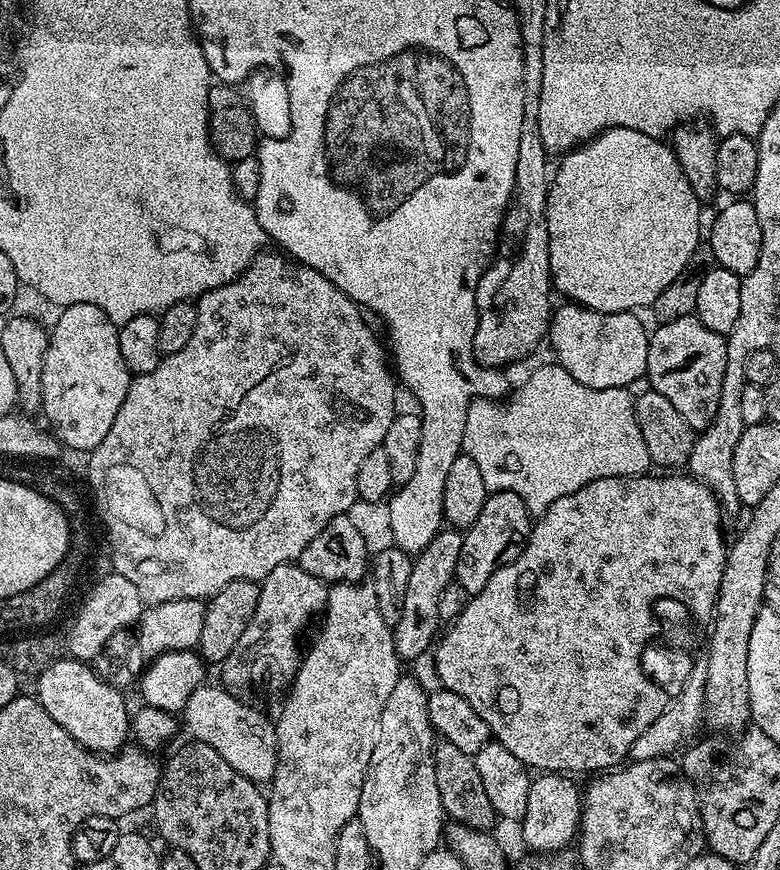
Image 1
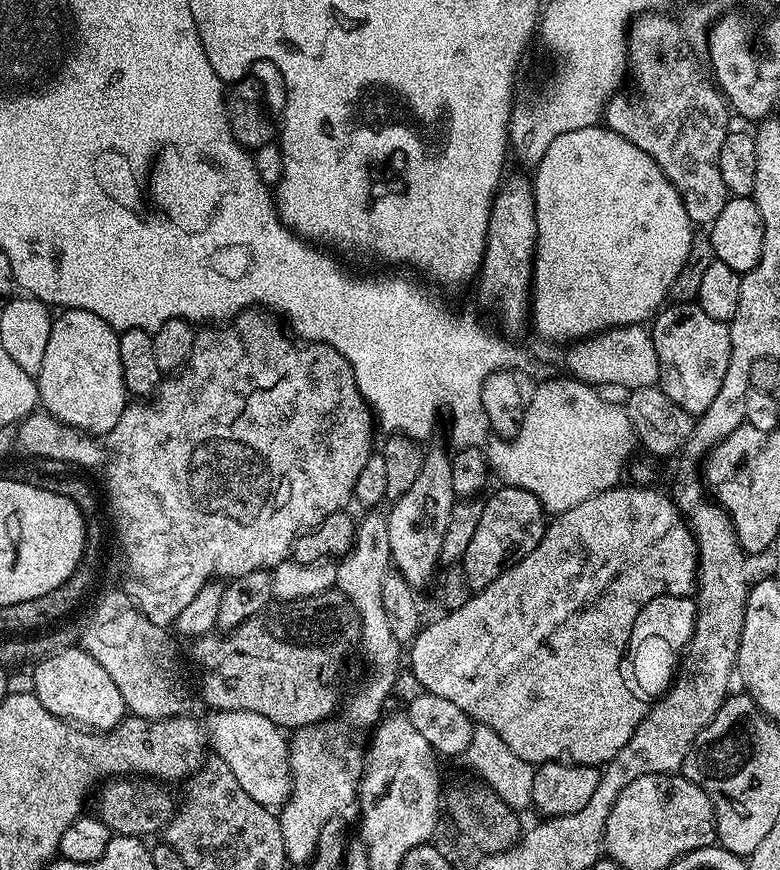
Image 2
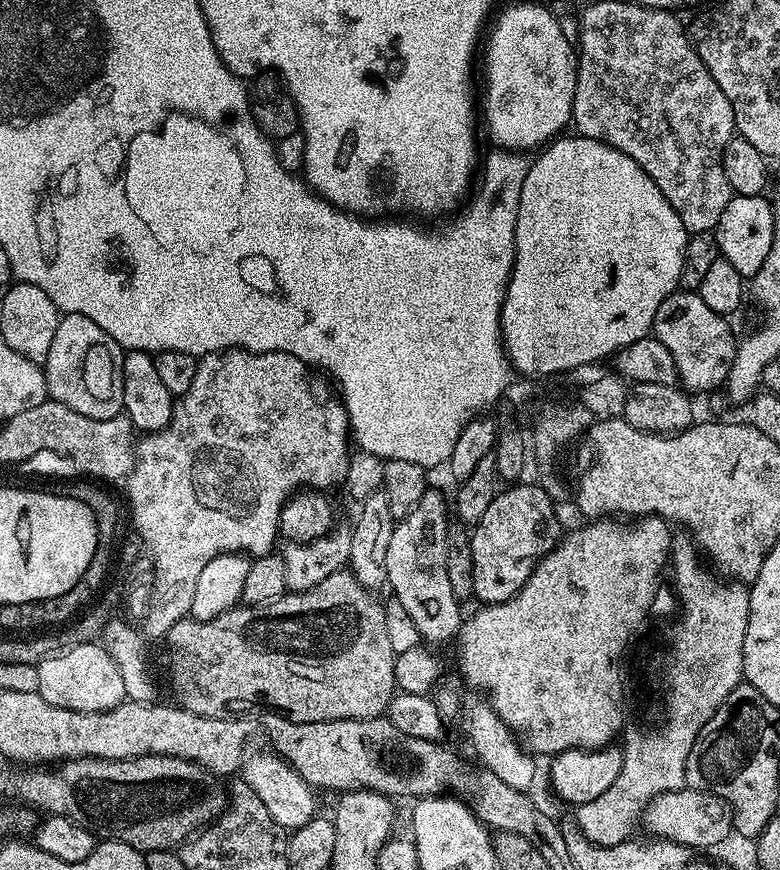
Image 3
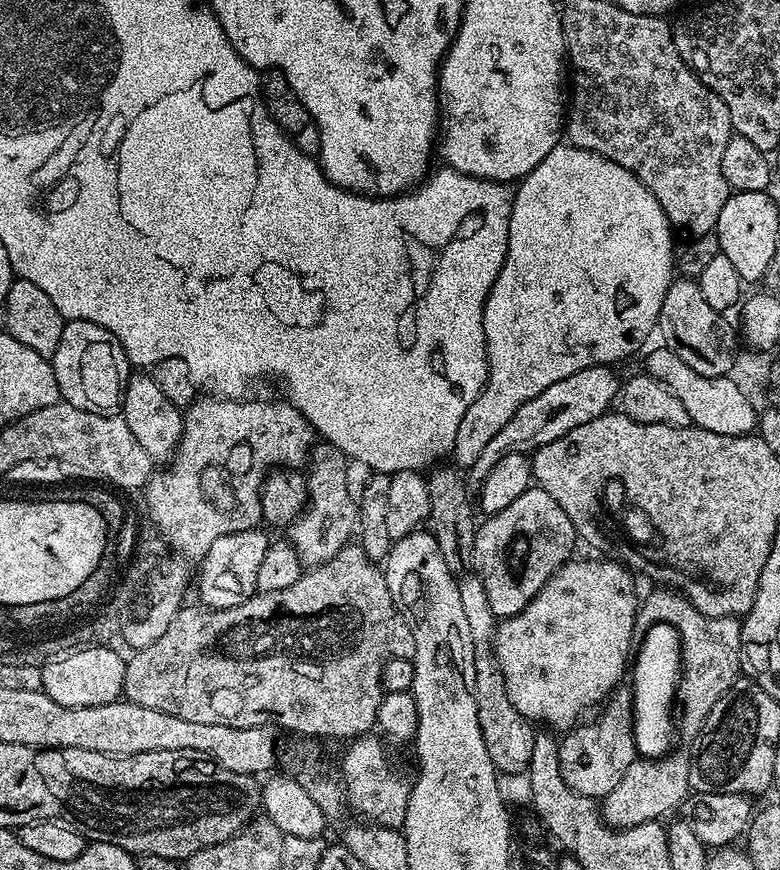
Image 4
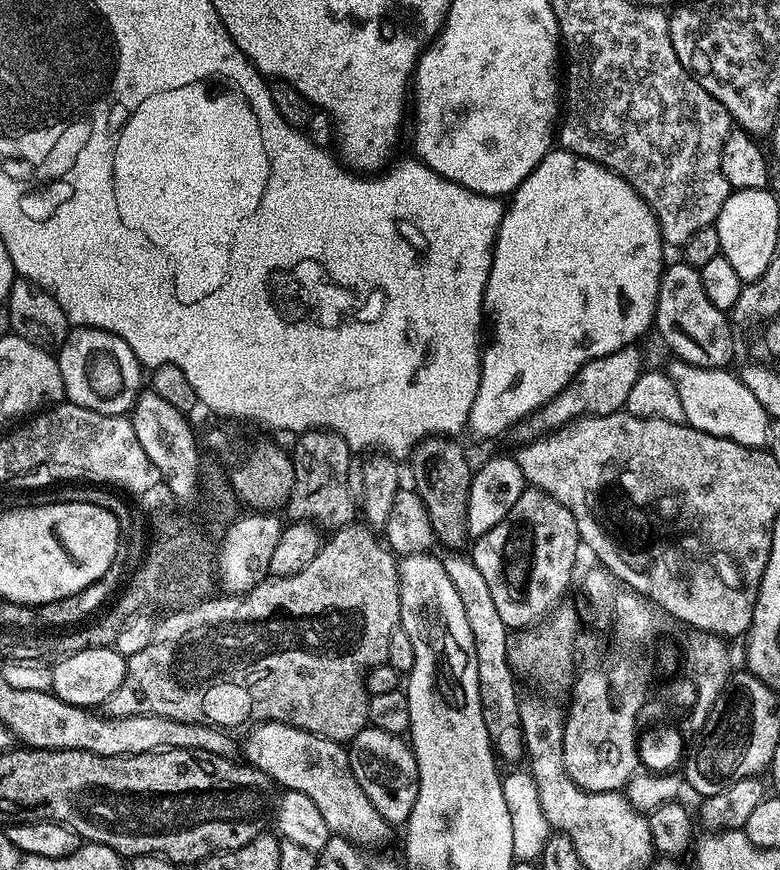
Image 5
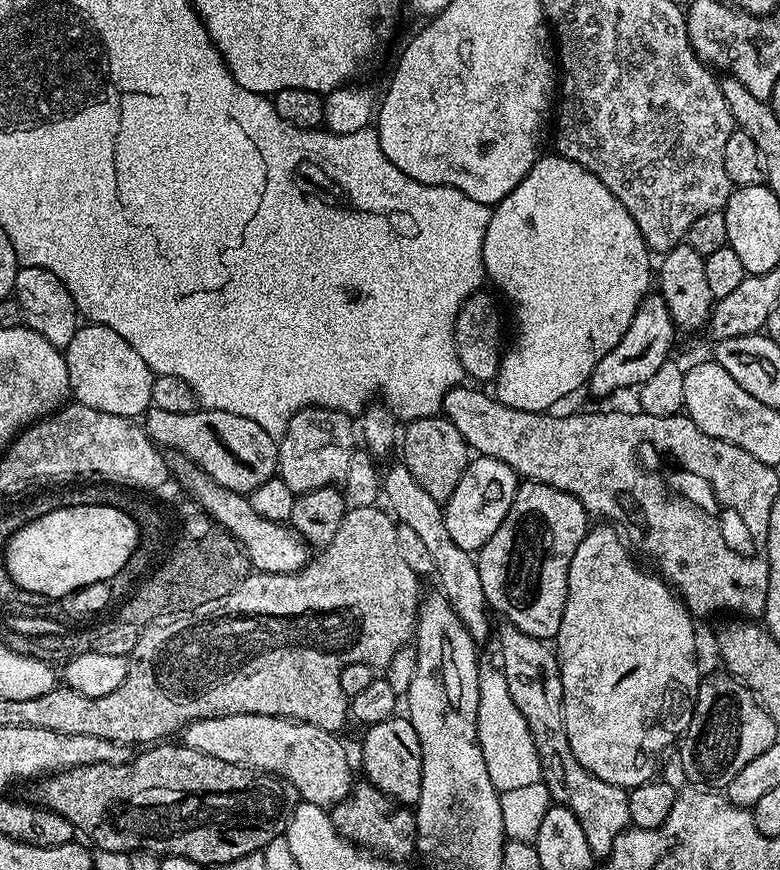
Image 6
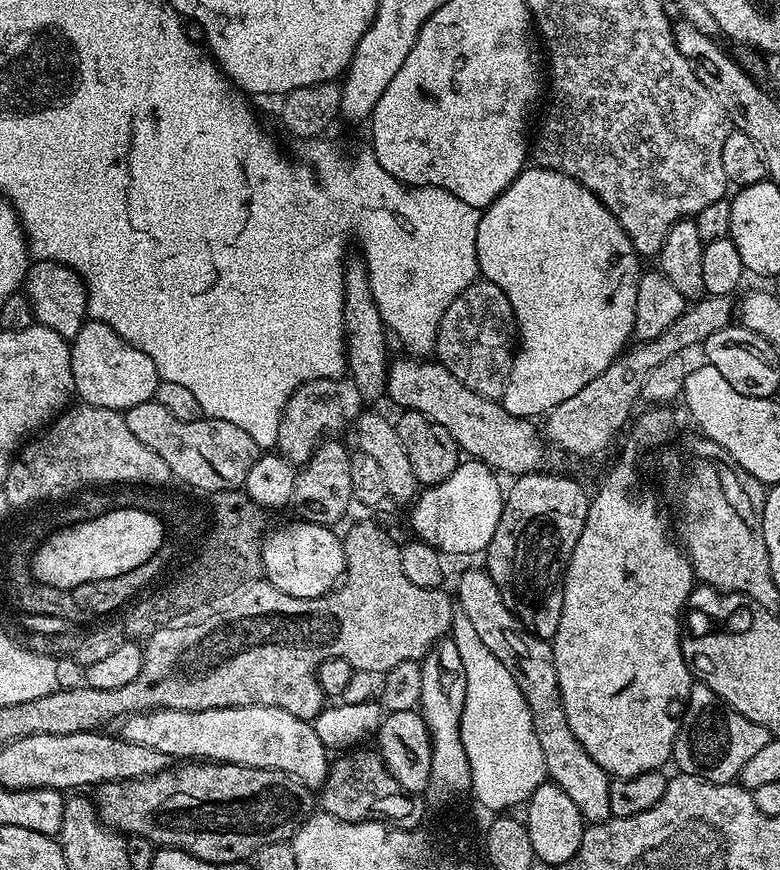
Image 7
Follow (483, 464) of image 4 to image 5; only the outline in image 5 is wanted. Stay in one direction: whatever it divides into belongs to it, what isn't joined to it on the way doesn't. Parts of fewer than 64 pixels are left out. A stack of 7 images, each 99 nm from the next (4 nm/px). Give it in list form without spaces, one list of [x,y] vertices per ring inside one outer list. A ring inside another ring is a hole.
[[[628,344],[622,350],[614,350],[614,354],[606,354],[602,358],[594,358],[578,370],[578,374],[550,402],[546,402],[539,410],[527,417],[526,424],[533,428],[533,433],[552,432],[571,420],[579,420],[582,416],[605,416],[624,408],[626,398],[630,398],[630,390],[634,382],[646,371],[644,352],[636,344]]]

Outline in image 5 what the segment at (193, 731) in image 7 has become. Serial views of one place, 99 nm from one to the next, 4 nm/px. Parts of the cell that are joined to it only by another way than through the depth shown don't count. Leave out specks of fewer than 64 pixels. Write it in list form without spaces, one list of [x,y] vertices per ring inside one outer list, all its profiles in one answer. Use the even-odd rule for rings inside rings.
[[[277,720],[257,723],[252,730],[244,740],[243,759],[267,774],[281,789],[306,794],[306,798],[318,806],[318,814],[322,814],[331,835],[344,836],[362,846],[371,845],[371,840],[387,838],[389,821],[384,820],[382,814],[374,810],[374,802],[362,794],[358,778],[354,778],[354,770],[350,770],[348,749],[341,741]]]

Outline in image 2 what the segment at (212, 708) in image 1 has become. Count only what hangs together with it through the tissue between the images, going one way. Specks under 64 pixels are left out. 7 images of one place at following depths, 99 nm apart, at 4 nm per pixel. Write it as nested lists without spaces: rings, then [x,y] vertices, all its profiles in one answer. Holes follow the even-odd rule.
[[[212,710],[207,714],[207,743],[220,761],[230,766],[230,774],[238,778],[238,786],[242,786],[254,802],[270,810],[283,808],[292,793],[292,771],[288,761],[288,740],[282,729],[270,722],[270,718],[262,718],[262,714],[250,710]]]

